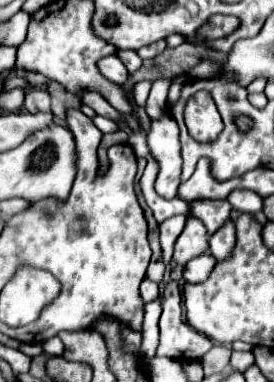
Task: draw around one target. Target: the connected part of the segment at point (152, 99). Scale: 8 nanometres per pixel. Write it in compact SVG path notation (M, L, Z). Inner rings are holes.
M156 80L156 84L152 84L150 96L146 100L146 114L150 118L160 118L164 114L170 84L172 84L172 80Z

